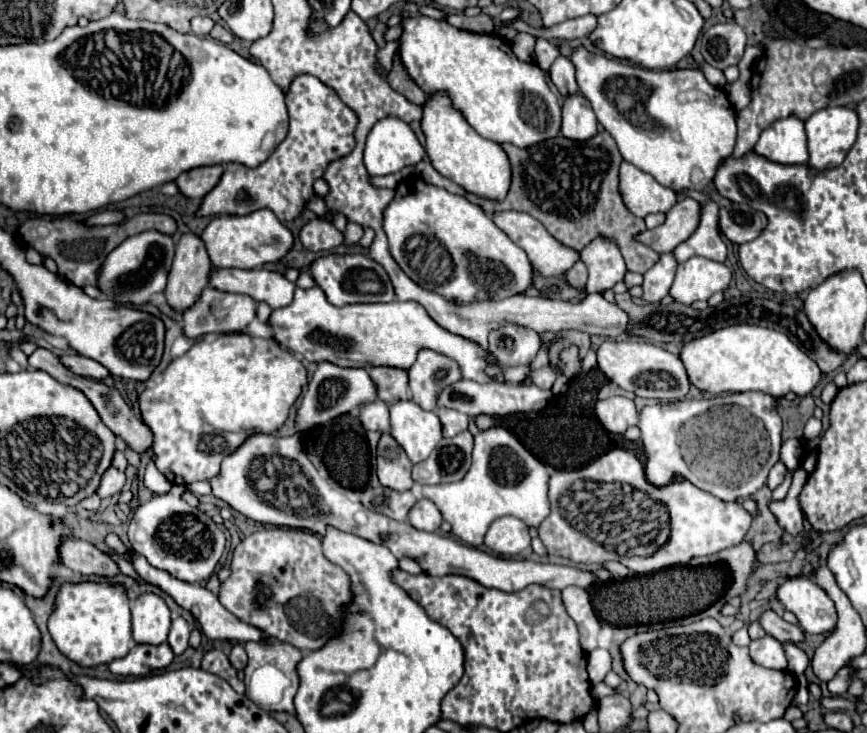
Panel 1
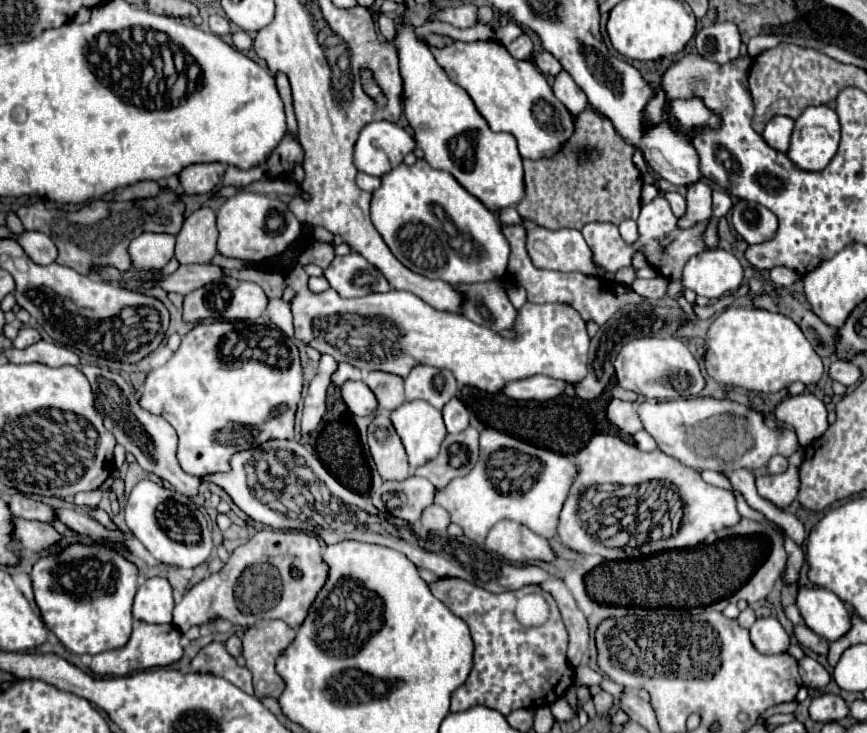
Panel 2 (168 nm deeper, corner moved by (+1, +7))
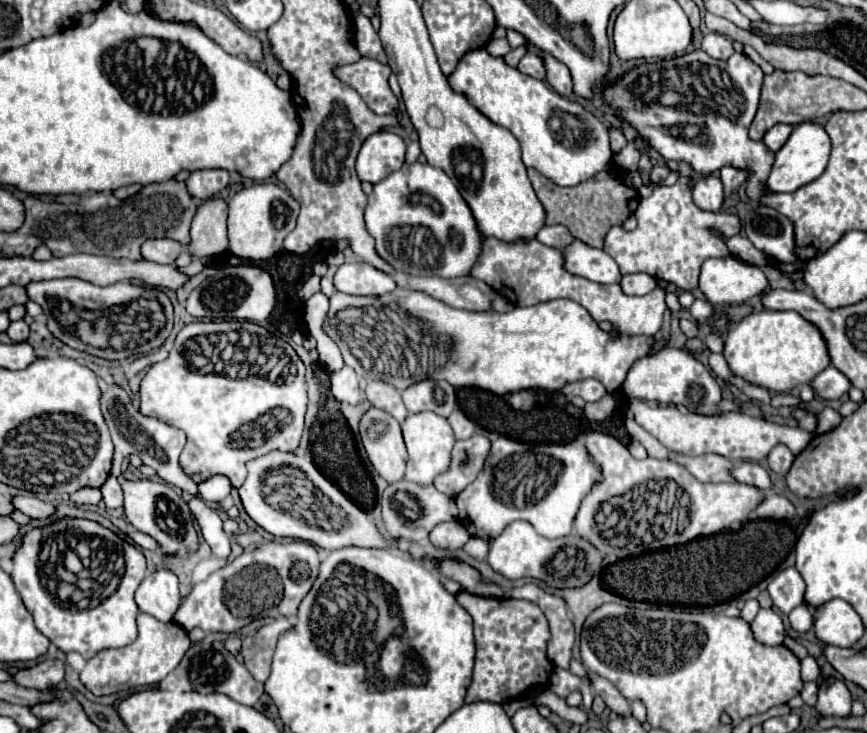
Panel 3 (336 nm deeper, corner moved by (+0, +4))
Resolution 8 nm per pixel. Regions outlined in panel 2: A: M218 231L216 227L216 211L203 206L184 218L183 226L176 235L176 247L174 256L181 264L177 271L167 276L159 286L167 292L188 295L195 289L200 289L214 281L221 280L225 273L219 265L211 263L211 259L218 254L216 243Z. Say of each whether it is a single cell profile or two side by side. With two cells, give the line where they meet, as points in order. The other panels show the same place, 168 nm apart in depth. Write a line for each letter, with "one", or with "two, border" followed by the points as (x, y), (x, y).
A: two, border (210, 262), (195, 263), (181, 265)

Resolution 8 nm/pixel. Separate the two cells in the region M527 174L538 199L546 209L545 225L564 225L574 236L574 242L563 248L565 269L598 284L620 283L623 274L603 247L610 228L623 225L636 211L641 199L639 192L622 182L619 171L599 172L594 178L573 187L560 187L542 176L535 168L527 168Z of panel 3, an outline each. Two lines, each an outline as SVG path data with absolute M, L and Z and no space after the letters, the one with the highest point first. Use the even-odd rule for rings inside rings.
M527 168L527 174L538 199L546 209L545 225L564 225L574 239L594 248L603 249L610 228L623 225L634 214L641 199L638 191L622 182L619 171L599 172L594 178L573 187L560 187L535 168Z
M574 239L563 251L565 269L576 276L607 285L620 283L622 280L623 274L620 273L618 264L604 249L594 248Z

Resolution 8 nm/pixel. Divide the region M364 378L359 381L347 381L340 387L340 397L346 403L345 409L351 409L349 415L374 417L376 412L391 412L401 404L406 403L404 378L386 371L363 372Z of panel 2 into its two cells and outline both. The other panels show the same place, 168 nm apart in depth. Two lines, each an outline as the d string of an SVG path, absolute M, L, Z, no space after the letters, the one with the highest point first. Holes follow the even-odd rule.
M386 371L363 372L364 383L373 391L380 412L391 412L401 404L406 403L404 378Z
M364 380L347 381L340 387L340 397L346 403L345 409L351 409L349 415L374 417L378 412L379 403L373 391L365 385Z

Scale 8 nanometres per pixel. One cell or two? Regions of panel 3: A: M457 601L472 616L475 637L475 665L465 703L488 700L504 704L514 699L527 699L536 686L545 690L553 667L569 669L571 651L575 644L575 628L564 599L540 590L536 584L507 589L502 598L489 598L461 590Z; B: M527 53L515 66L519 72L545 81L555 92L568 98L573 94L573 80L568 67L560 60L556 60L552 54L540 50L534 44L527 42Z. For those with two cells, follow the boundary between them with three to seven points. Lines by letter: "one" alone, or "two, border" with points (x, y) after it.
A: two, border (502, 597), (525, 599), (539, 607), (549, 630), (545, 653), (553, 666)
B: two, border (527, 52), (535, 53), (542, 60), (545, 80)

